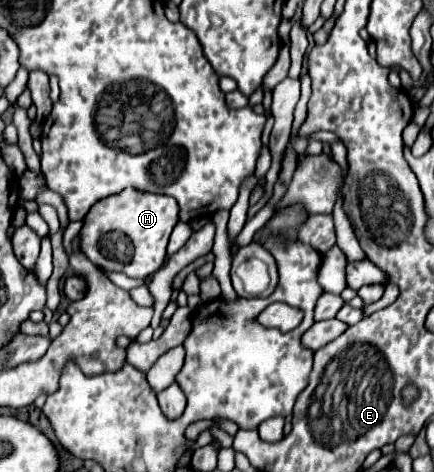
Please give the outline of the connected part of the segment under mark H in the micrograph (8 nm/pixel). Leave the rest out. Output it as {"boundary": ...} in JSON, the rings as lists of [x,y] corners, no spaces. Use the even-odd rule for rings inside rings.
{"boundary":[[[135,187],[101,199],[85,215],[83,229],[79,233],[79,251],[95,263],[103,273],[117,271],[133,279],[147,279],[167,259],[167,241],[173,227],[179,223],[179,205],[173,197],[139,191]],[[125,241],[133,245],[131,261],[123,261]]]}

